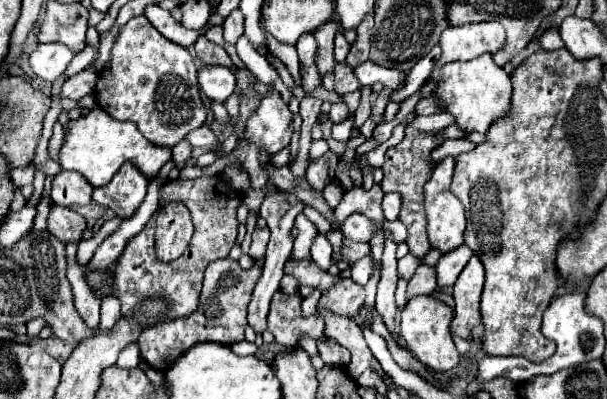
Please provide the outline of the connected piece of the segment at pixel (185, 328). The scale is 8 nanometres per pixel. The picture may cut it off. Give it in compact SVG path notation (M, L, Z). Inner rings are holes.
M230 258L216 260L214 264L210 264L206 268L204 286L202 286L204 292L202 292L202 300L198 304L198 310L188 318L178 318L178 320L154 324L138 336L138 346L140 346L140 354L144 356L144 360L152 368L164 372L194 344L208 340L208 342L218 342L218 344L230 346L234 342L240 342L244 328L248 324L246 316L248 316L248 304L252 298L252 290L256 286L260 274L262 272L242 270L240 264L230 260Z

